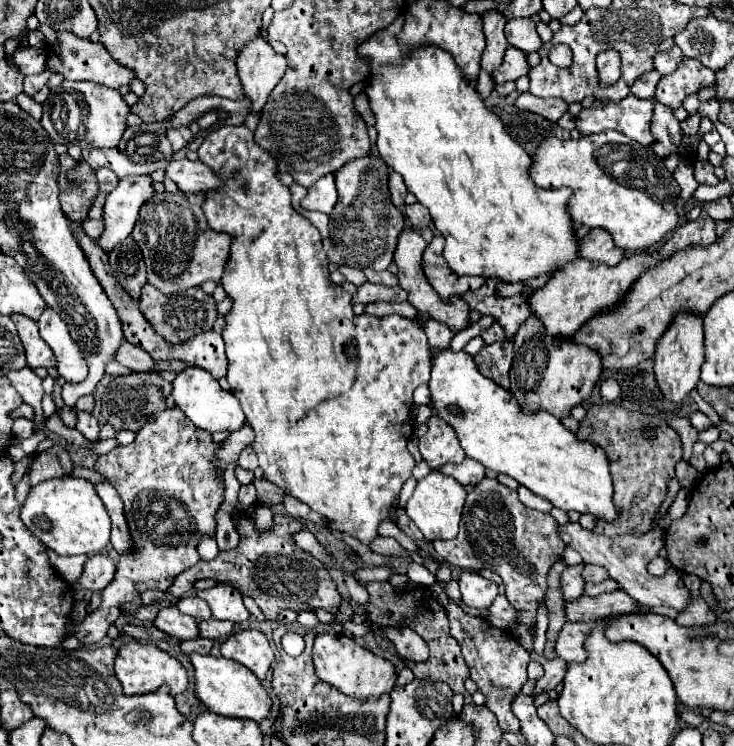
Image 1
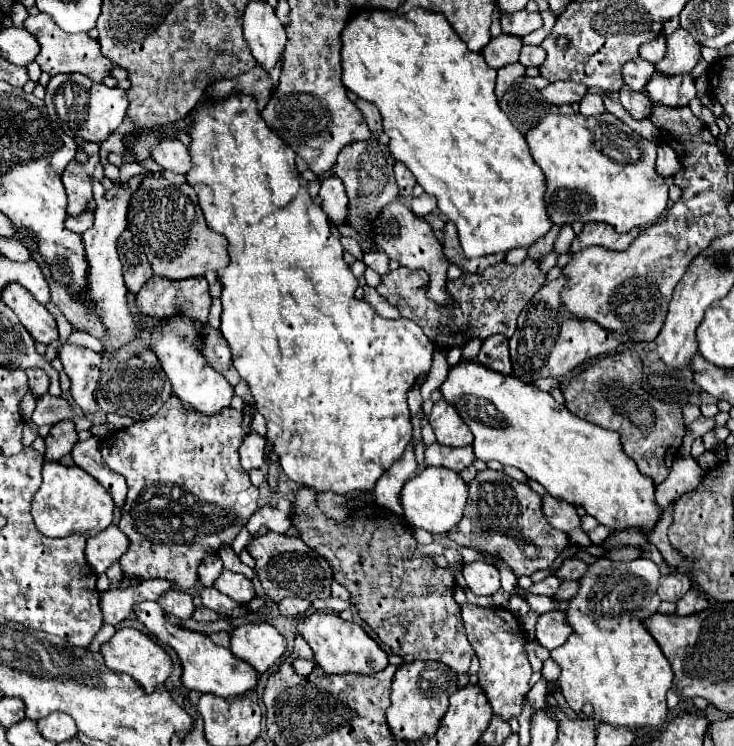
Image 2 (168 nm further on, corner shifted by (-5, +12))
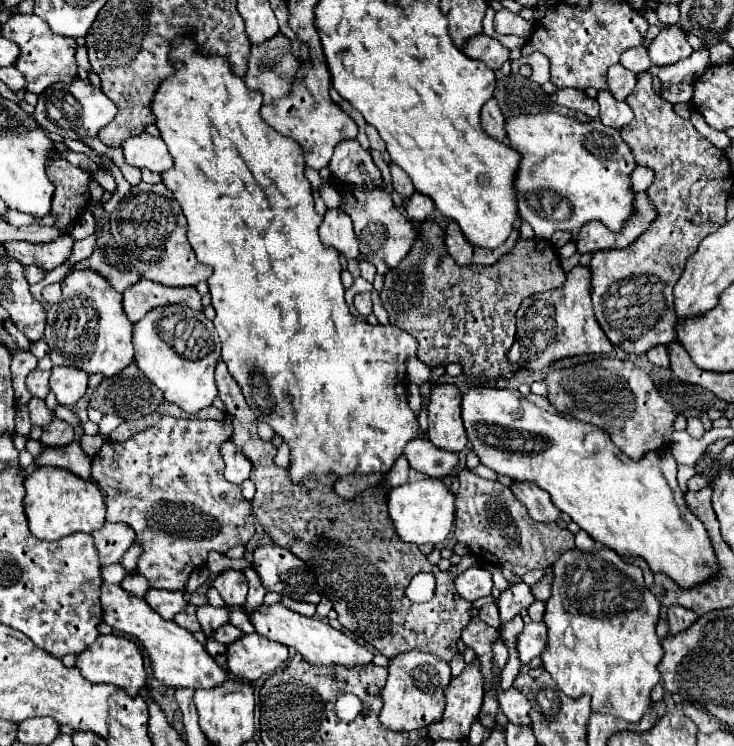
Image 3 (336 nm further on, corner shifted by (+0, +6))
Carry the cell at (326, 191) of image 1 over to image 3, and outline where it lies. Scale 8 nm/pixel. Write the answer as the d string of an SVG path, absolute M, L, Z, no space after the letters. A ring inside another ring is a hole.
M331 208L325 212L323 222L319 226L319 236L327 246L337 248L347 258L357 258L359 244L357 244L355 234L353 234L351 218L343 210Z

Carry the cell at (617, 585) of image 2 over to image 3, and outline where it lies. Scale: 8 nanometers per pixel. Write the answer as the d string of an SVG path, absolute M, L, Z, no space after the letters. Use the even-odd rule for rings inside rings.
M597 544L593 552L577 548L565 552L553 564L553 574L553 594L547 600L543 616L549 632L547 648L541 654L545 670L565 696L577 700L583 694L589 694L593 712L611 714L627 722L639 722L651 706L651 690L661 680L657 664L663 658L663 648L659 644L659 636L655 634L661 604L645 586L643 570L639 566L625 564L613 550Z

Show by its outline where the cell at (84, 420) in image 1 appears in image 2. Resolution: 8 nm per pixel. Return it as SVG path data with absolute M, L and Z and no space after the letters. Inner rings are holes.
M62 346L58 358L70 378L70 394L84 412L98 412L94 390L100 376L100 354L82 346Z

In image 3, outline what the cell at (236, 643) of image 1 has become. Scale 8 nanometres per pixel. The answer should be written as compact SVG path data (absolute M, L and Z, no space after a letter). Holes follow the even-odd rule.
M253 632L241 636L227 648L227 666L235 678L241 676L253 682L277 670L287 660L287 656L289 652L283 644L271 642L265 636Z

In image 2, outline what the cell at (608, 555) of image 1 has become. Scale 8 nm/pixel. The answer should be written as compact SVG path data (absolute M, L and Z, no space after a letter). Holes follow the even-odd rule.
M550 494L542 496L542 512L544 512L546 520L562 532L580 528L580 516L576 514L576 508L572 504L566 504L564 500L550 496Z

